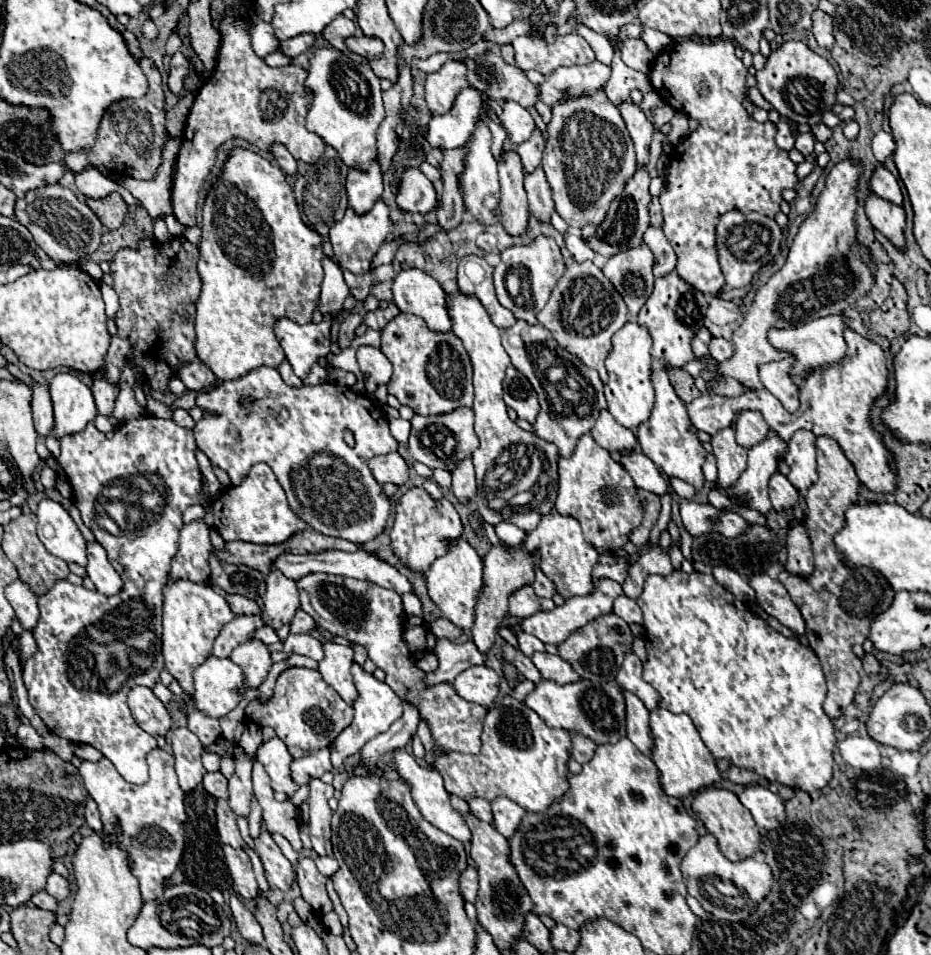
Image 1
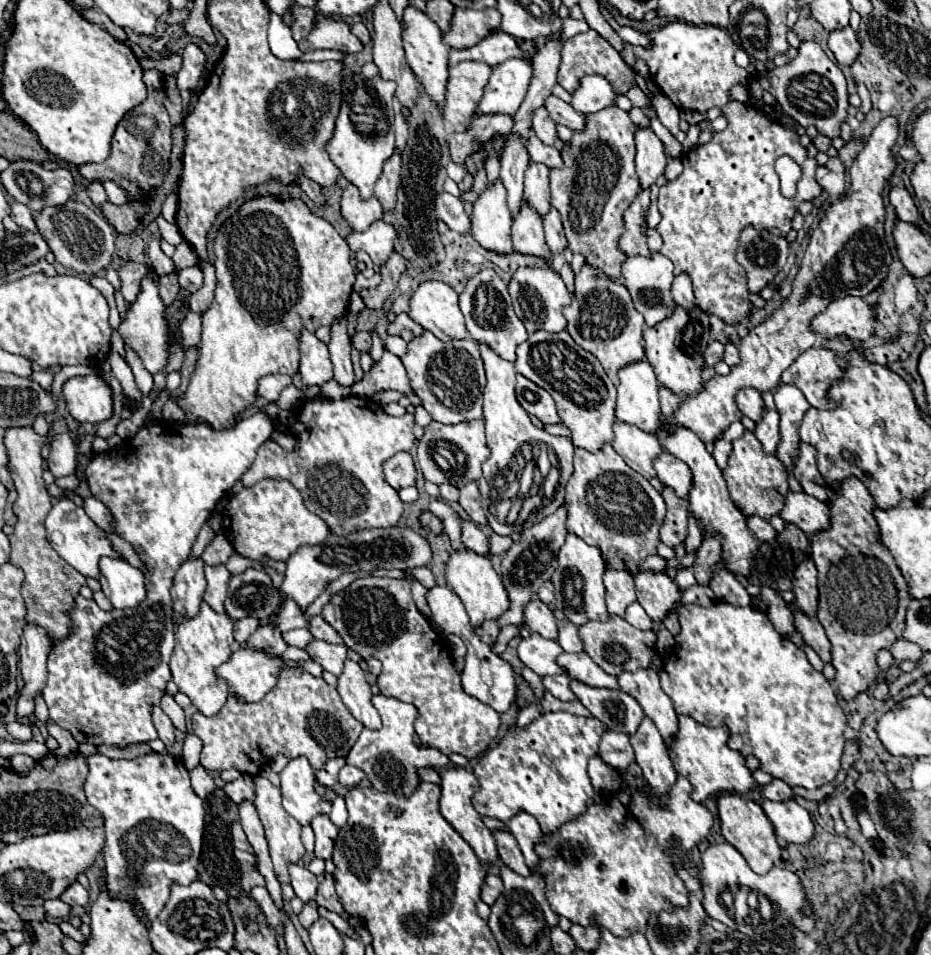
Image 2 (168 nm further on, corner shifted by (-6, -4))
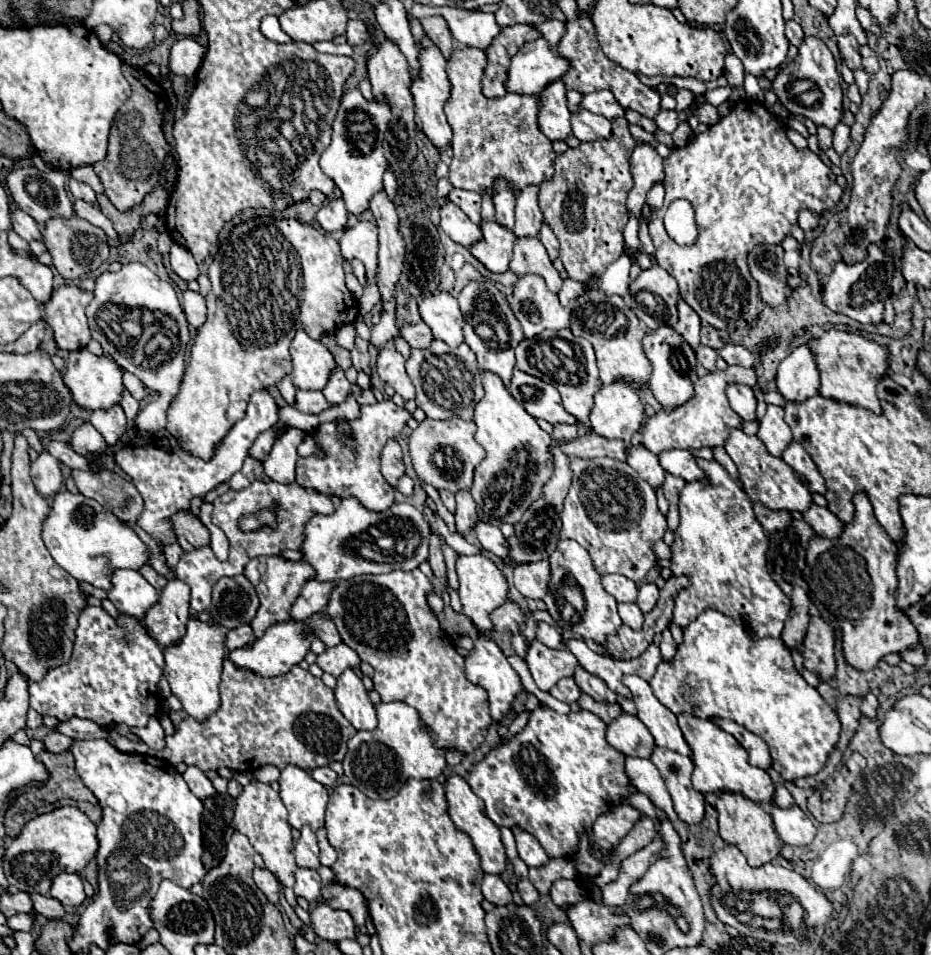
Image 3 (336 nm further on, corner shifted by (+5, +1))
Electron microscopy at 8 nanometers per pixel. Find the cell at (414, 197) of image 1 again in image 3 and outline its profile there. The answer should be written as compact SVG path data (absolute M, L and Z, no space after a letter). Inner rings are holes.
M453 202L441 206L441 228L453 242L465 248L471 248L473 244L481 242L481 226L471 222L467 214Z

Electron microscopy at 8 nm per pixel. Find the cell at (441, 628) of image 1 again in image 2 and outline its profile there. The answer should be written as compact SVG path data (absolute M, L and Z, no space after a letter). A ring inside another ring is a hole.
M486 621L484 625L474 627L474 629L476 629L476 633L480 633L480 637L484 637L484 641L488 641L488 645L496 641L496 635L498 635L498 625L496 625L496 621Z

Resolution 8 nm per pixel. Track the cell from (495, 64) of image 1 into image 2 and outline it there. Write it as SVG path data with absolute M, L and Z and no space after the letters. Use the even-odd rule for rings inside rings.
M550 95L546 97L544 101L544 107L548 109L548 115L556 121L556 123L562 123L570 129L584 129L584 115L574 111L568 103L564 103L562 99Z

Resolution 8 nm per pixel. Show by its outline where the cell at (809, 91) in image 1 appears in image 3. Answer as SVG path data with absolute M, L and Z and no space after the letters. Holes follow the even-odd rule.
M807 36L799 46L799 54L791 60L779 76L773 80L773 92L777 94L779 102L793 114L801 114L813 120L817 126L835 128L841 120L843 112L843 88L841 88L841 74L835 68L835 58L829 48L813 36Z

